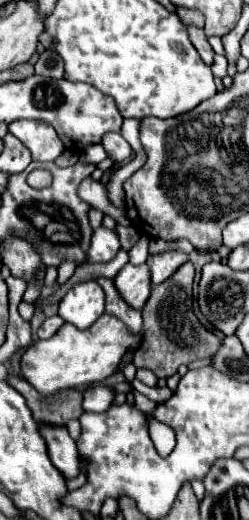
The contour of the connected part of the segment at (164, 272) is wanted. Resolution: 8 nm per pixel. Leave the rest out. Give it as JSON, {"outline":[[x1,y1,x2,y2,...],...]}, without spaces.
{"outline":[[164,252,156,256,148,256,146,266,150,268,150,274,152,274,152,286,172,276,172,272,176,272,176,268,180,268,186,260,188,260,188,254,184,252]]}

